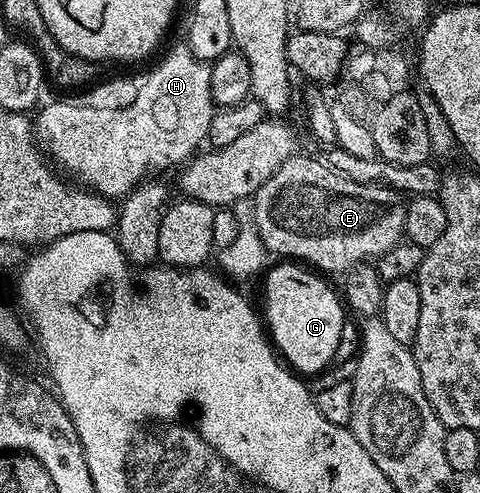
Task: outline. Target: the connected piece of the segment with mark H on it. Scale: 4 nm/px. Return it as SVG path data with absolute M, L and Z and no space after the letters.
M180 45L154 70L145 70L130 78L113 78L110 82L105 80L84 92L61 96L58 102L46 101L36 111L37 118L35 114L35 137L42 151L70 179L110 200L124 199L141 182L156 175L153 174L156 170L165 170L168 166L180 167L194 157L199 150L197 145L208 139L215 113L211 96L210 63L202 62L192 54L188 45Z

